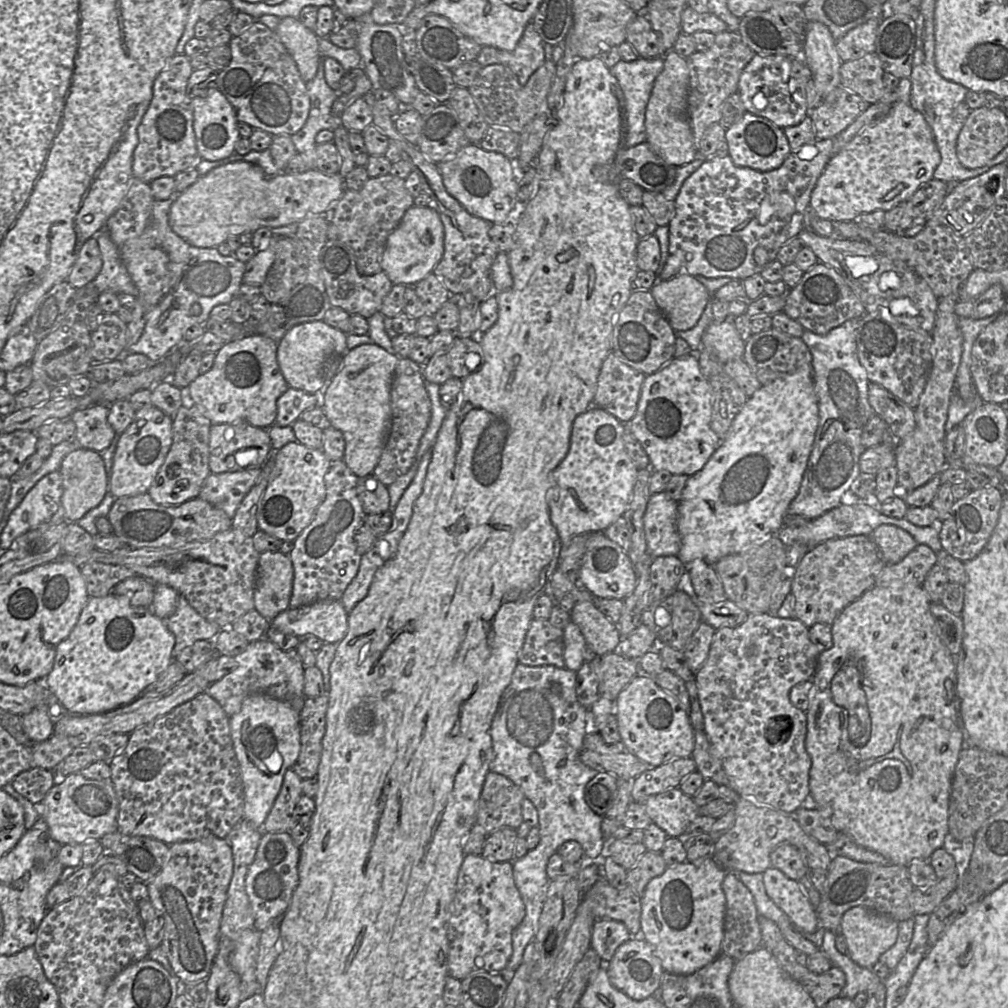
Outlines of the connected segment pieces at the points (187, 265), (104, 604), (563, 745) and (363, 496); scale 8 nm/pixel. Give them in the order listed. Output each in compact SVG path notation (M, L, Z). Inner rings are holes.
M175 196L166 200L155 200L152 219L147 227L151 240L162 248L169 257L169 271L173 273L173 288L145 315L145 327L139 340L129 348L127 353L141 353L150 361L157 362L170 351L178 348L184 341L184 334L193 325L204 325L210 317L212 309L220 304L229 304L236 297L243 283L246 263L234 255L223 256L216 247L199 248L188 244L170 227L169 210ZM199 304L202 311L199 315L191 315L190 309Z
M112 593L104 597L92 597L83 608L80 617L69 636L57 645L53 668L45 677L44 684L55 698L55 703L60 704L63 709L71 715L107 713L132 703L141 695L144 689L157 681L159 676L167 669L173 660L172 650L174 645L175 636L167 628L166 621L156 617L149 608L132 606L127 596L117 596Z
M521 663L517 664L513 672L511 682L506 687L506 689L504 690L501 696L498 709L493 717L492 724L490 727L490 735L492 738L494 758L490 763L489 769L492 772L502 774L506 776L508 779L510 779L514 784L516 784L521 789L524 796L533 803L538 813L538 828L540 833L540 841L534 849L528 851L523 857L512 861L513 878L516 887L520 892L523 903L525 905L525 916L522 922L512 932L512 954L506 967L501 972L492 972L492 973L501 973L505 978L505 980L507 981L507 983L510 982L511 978L513 977L513 974L515 973L519 965L522 963L523 953L526 946L534 939L535 935L537 934L540 914L542 912L542 908L546 899L546 895L550 883L550 878L548 877L546 871L549 858L553 854L557 853L558 848L564 842L570 840L575 840L582 846L584 850L584 857L586 860L598 861L601 860L605 854L605 850L608 842L604 839L601 831L601 823L602 823L603 816L600 816L596 814L594 811L592 811L592 809L587 805L585 801L585 787L587 783L598 773L598 771L584 765L579 758L579 754L581 750L584 749L583 747L584 737L589 730L590 730L590 712L588 709L586 709L584 706L582 706L579 703L576 695L576 672L568 670L567 668L558 668L552 665L526 666Z
M373 474L358 478L357 494L367 515L383 513L389 509L388 488Z

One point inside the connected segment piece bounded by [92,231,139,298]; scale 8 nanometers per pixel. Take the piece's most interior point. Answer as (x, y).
(113, 277)

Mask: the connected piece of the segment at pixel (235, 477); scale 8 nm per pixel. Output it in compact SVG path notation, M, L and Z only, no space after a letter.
M261 468L210 473L204 480L198 497L223 510L232 519L260 474Z

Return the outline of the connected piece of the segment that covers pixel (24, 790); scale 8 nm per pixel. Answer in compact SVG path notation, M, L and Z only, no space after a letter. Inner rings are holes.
M34 767L18 774L11 784L20 795L39 805L55 785L55 774L53 771Z

